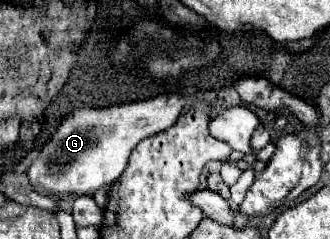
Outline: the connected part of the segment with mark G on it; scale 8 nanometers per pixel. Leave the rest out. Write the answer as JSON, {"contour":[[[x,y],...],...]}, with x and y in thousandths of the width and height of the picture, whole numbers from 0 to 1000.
{"contour":[[[515,389],[336,452],[227,452],[209,485],[185,502],[155,586],[124,619],[118,661],[94,678],[82,736],[112,795],[142,812],[282,820],[294,787],[342,770],[355,736],[367,736],[367,720],[391,686],[397,628],[433,577],[524,527],[555,444],[561,402]]]}

